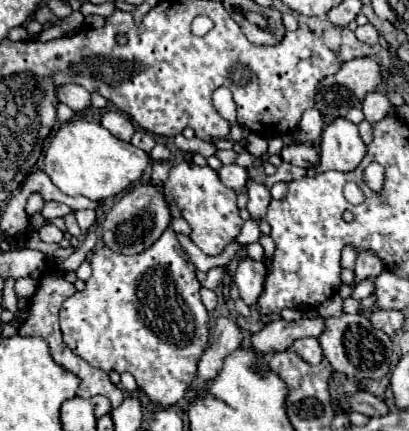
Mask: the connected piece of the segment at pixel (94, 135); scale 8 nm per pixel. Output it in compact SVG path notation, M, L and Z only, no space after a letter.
M70 120L52 136L44 154L44 172L50 176L52 184L68 196L104 200L138 182L148 160L148 154L134 148L130 142L118 140L104 126L88 120Z

